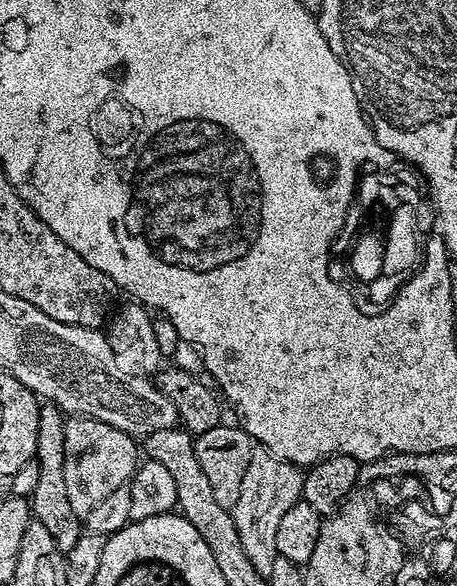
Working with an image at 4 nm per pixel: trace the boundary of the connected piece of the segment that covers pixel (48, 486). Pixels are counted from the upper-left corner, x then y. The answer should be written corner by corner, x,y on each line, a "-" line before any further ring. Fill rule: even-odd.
50,403
40,404
39,422
37,423
37,451
34,459
39,465
37,471
37,487
33,487
29,498
29,504
34,520
41,523
41,527
49,530
49,535
53,535
53,543
57,543
59,550
64,555
73,552
77,547
77,539
83,536
85,532
84,522
77,515
77,511
73,511
73,506
69,504
69,494
65,487
65,427
67,421
62,409

